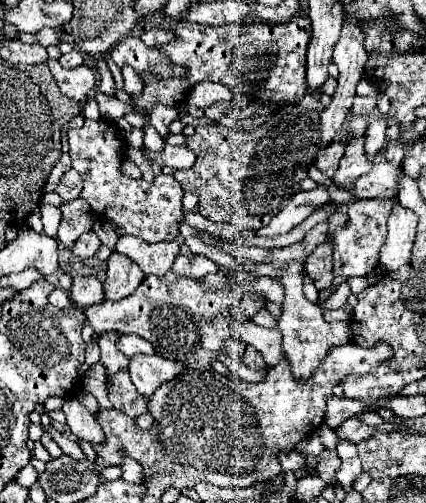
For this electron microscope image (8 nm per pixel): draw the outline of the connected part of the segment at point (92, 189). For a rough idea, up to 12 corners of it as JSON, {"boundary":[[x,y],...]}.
{"boundary":[[115,123],[69,129],[81,199],[119,237],[175,241],[183,189],[173,175],[123,175]]}

